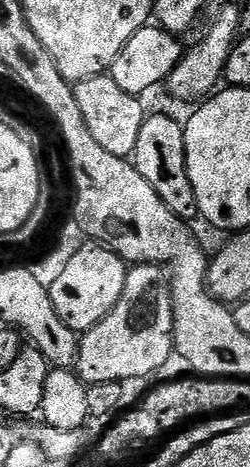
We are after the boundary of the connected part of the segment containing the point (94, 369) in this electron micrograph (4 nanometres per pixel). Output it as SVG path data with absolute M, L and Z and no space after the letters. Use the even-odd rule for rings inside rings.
M134 266L126 275L124 292L120 300L92 329L85 331L78 340L78 355L72 367L78 379L87 386L104 384L105 382L131 382L134 379L146 380L149 374L154 374L166 361L174 348L174 309L170 295L169 277L160 266Z

